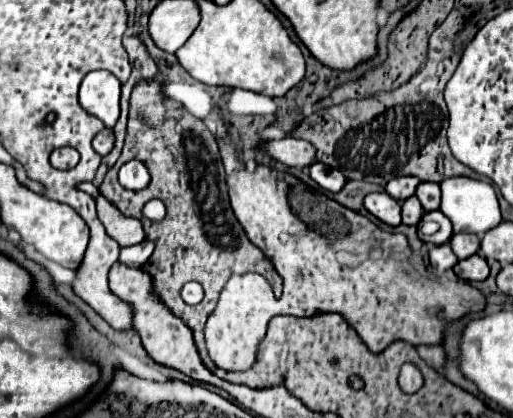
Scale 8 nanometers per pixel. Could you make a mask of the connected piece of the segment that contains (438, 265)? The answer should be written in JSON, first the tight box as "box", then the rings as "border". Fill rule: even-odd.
{"box":[429,243,459,275],"border":[[[449,243],[443,245],[435,245],[429,249],[429,265],[432,272],[441,275],[447,269],[451,269],[459,259],[455,257],[455,253],[451,251]]]}

